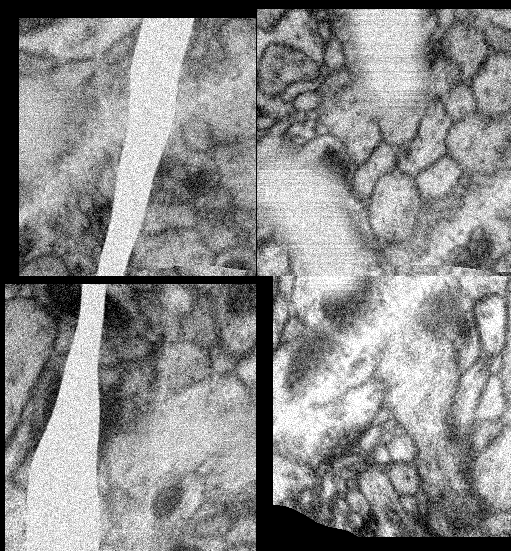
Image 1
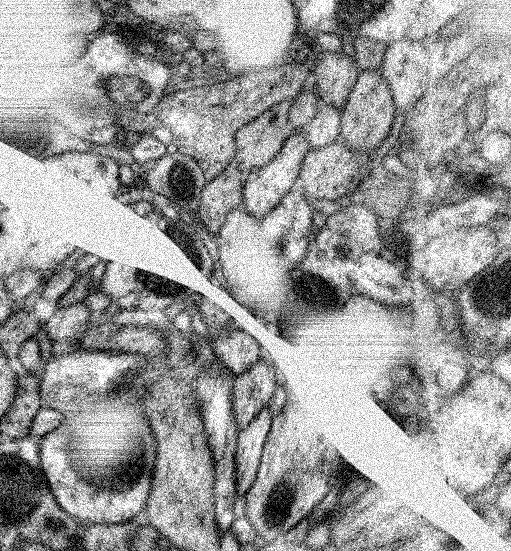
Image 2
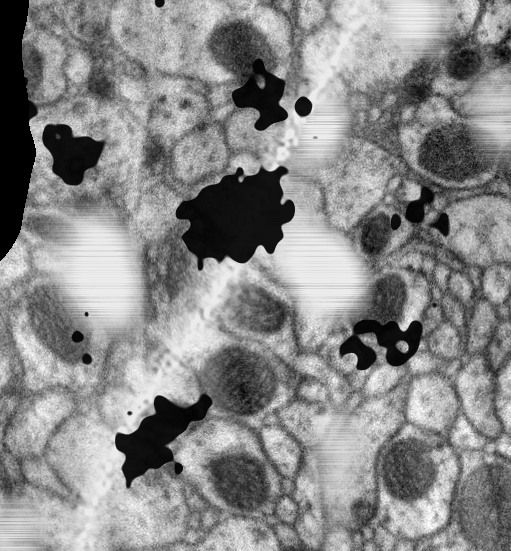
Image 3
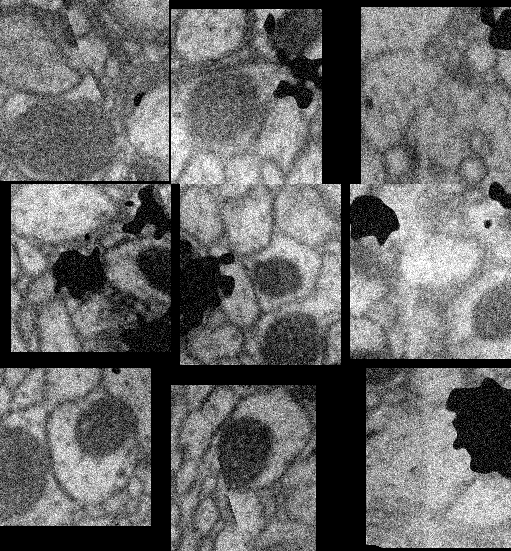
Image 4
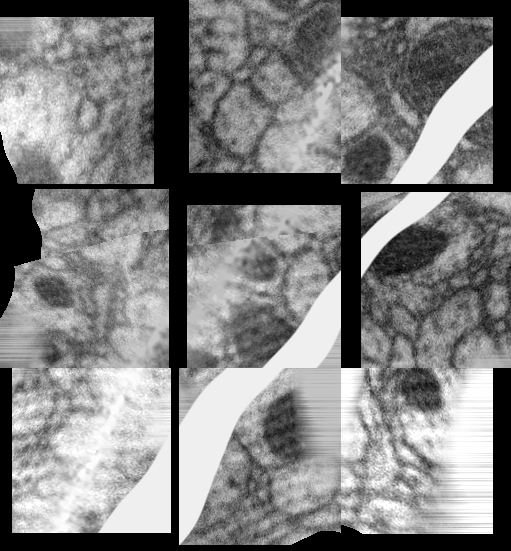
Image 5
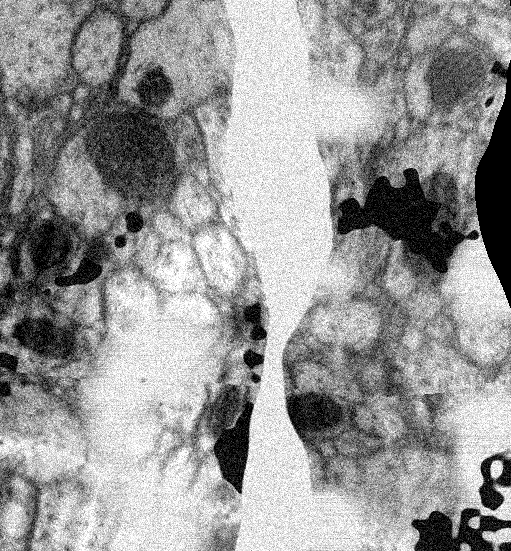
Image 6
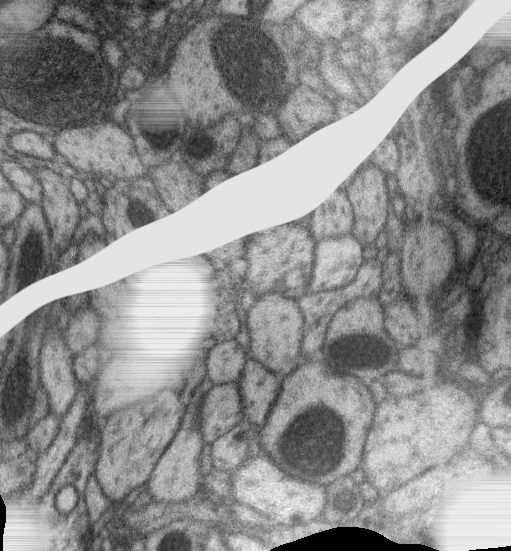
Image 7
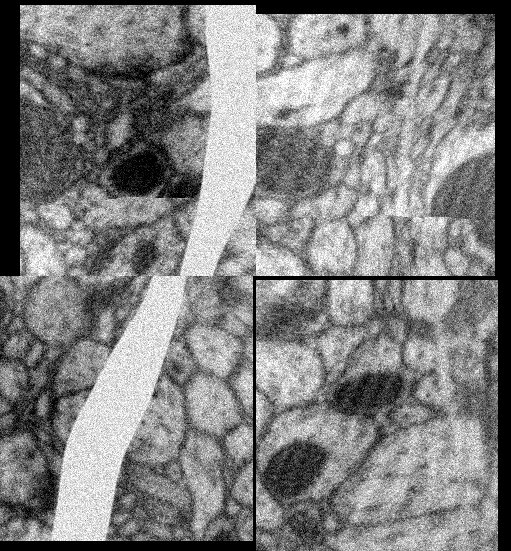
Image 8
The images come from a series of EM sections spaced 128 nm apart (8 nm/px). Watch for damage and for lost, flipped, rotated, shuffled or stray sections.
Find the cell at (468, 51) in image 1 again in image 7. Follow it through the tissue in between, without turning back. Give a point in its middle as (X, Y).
(307, 106)

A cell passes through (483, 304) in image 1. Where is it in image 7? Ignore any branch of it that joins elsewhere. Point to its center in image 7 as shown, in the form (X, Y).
(259, 387)

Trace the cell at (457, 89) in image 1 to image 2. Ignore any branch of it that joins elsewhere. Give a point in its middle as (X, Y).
(324, 129)

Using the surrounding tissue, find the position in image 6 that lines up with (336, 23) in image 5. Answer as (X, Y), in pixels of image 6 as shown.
(117, 125)

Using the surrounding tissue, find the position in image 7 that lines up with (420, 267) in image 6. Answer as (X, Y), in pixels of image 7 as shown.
(502, 180)

